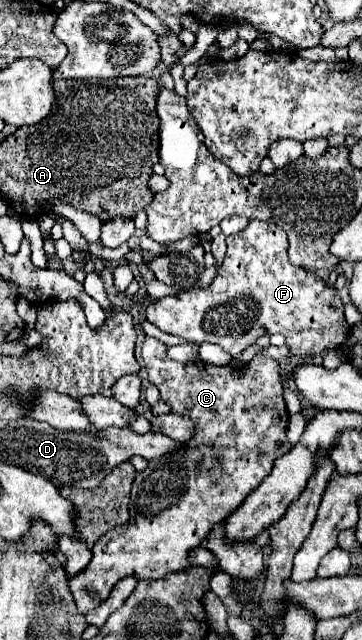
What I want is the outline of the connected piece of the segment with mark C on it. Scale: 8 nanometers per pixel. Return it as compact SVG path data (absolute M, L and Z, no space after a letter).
M145 337L143 361L147 367L149 381L157 385L161 401L171 405L177 415L187 415L195 421L195 437L183 445L183 451L165 459L151 459L147 469L137 473L131 497L129 497L129 521L101 535L93 545L93 559L89 567L69 579L71 593L79 611L91 611L107 599L113 585L125 575L137 575L139 579L163 579L169 573L189 569L189 553L203 543L211 527L221 519L229 517L245 497L271 473L273 461L285 455L291 445L285 437L289 413L283 401L283 385L279 377L279 363L271 357L257 355L243 371L233 373L229 367L217 367L207 363L177 363L167 357L167 347L155 339Z

